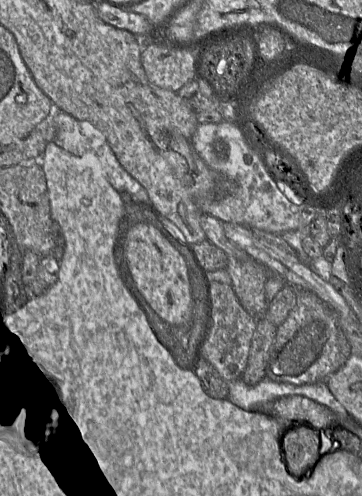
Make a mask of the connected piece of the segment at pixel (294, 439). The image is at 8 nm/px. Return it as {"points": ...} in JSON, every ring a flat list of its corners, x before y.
{"points":[[300,422,289,427,290,431,284,431,282,437,284,442,284,451,287,459,288,472,293,477,306,475,307,472,315,467,316,462,321,457,321,439,318,430,311,429,312,426,307,422]]}

